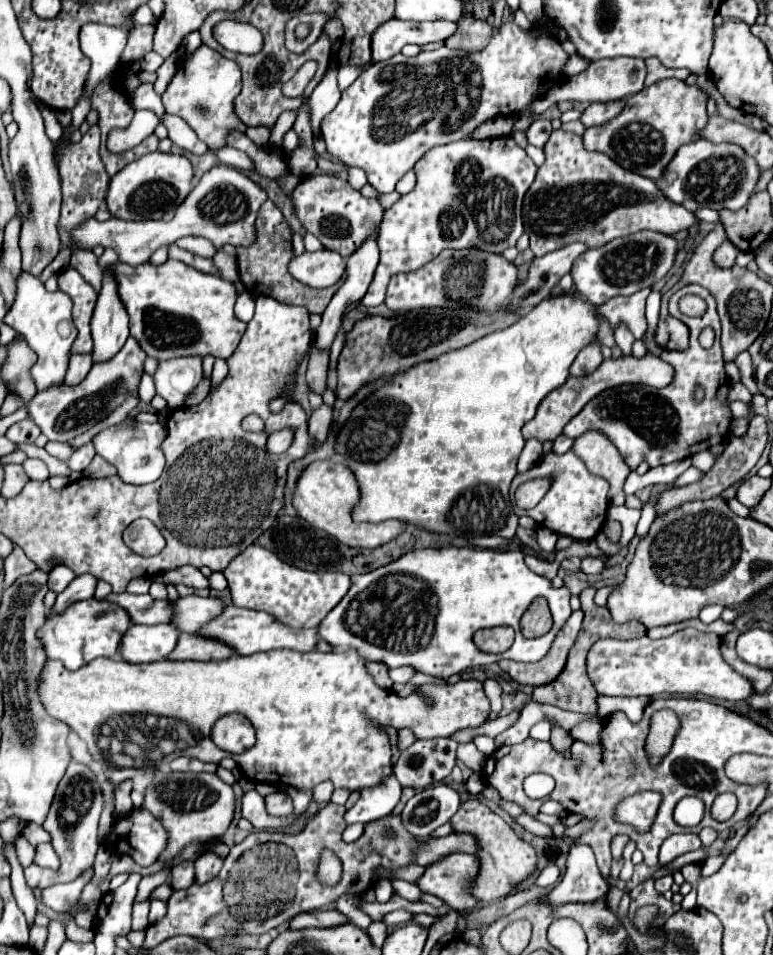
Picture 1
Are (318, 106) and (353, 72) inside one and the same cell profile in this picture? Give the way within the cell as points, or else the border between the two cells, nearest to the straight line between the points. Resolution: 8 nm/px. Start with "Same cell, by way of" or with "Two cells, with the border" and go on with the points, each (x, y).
Two cells, with the border (340, 64), (337, 79), (338, 86), (340, 87), (340, 90), (342, 90)

